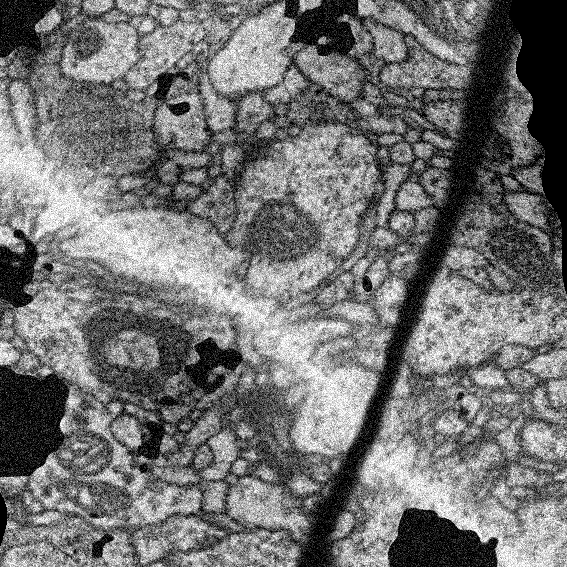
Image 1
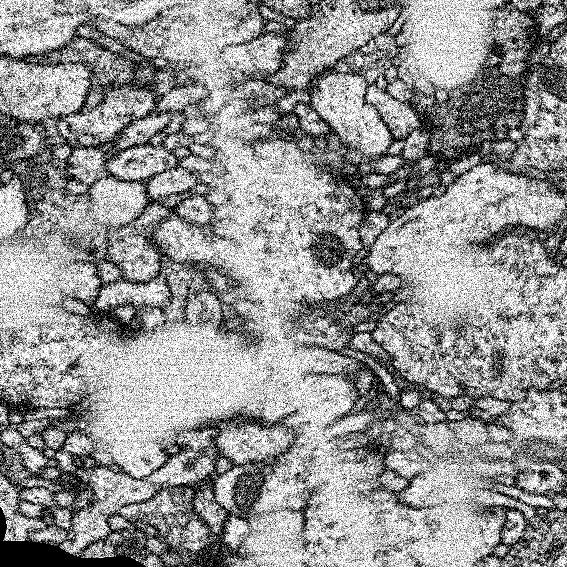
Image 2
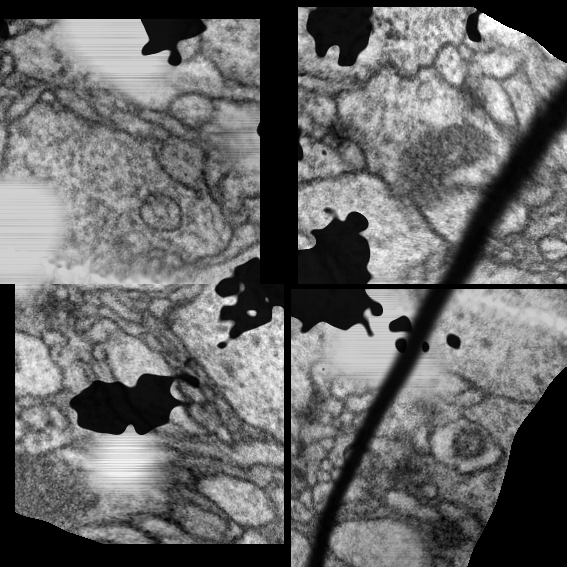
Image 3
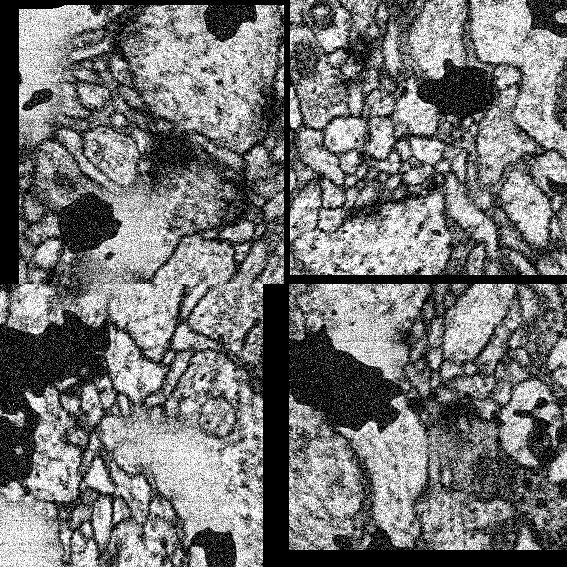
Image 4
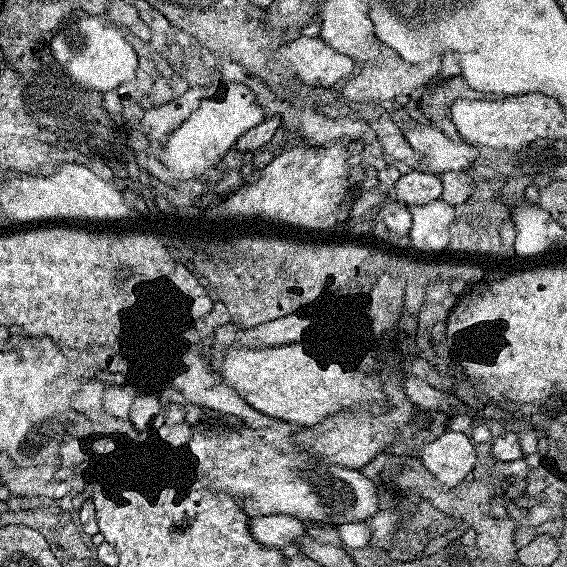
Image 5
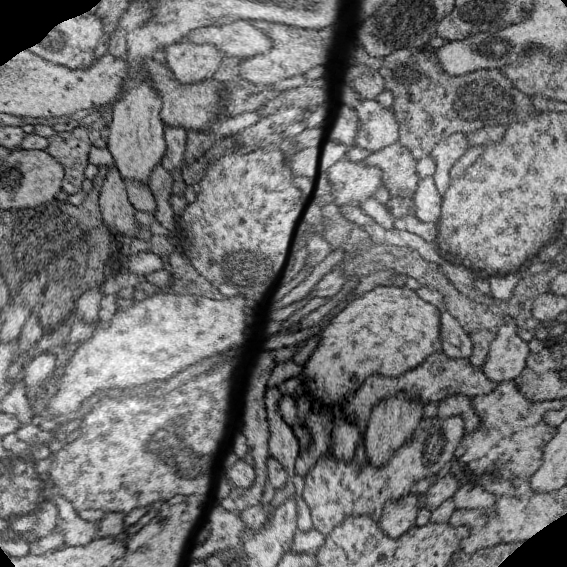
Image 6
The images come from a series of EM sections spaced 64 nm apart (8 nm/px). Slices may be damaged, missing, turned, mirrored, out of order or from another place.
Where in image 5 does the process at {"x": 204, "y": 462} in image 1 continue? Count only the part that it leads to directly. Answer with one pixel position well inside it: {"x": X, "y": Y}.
{"x": 176, "y": 415}

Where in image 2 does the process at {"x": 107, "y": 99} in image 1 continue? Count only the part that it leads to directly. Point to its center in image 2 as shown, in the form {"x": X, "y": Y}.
{"x": 482, "y": 110}

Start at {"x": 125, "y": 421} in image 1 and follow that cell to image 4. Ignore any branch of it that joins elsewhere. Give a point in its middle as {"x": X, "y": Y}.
{"x": 127, "y": 455}

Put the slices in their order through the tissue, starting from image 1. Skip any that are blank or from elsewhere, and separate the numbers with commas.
1, 6, 2, 5, 4, 3

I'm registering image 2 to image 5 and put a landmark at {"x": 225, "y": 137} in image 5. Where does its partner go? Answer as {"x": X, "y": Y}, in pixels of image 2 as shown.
{"x": 341, "y": 123}

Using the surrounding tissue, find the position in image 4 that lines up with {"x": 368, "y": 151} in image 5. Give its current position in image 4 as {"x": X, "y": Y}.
{"x": 422, "y": 174}

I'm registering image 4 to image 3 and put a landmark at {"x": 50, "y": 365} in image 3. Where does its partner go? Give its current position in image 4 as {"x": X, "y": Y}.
{"x": 515, "y": 397}

